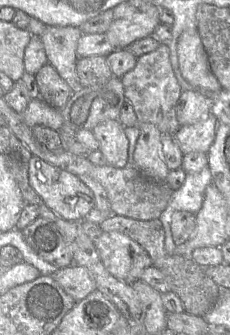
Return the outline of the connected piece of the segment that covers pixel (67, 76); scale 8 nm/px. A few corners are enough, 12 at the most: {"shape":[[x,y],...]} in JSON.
{"shape":[[46,26],[39,36],[47,62],[70,86],[76,72],[79,27]]}

